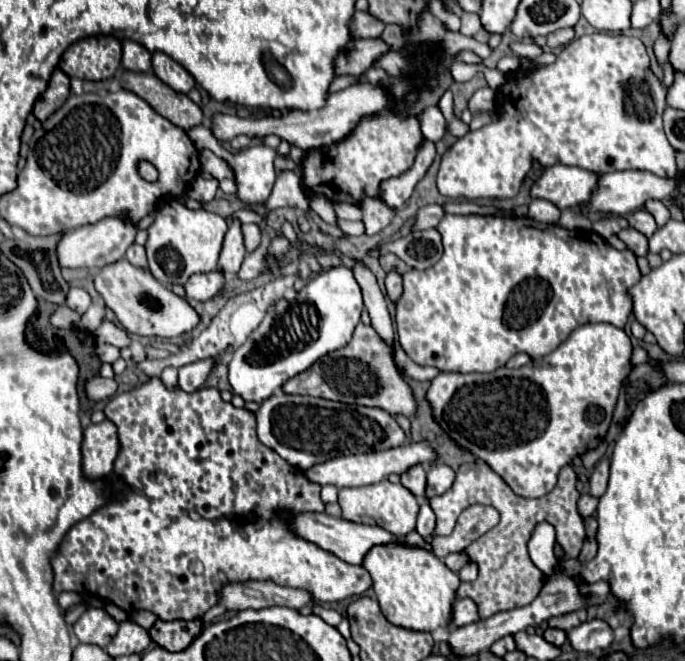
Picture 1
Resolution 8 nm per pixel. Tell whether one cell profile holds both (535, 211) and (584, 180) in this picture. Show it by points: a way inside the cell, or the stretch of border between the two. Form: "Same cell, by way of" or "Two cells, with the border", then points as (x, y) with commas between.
Two cells, with the border (534, 198), (546, 199), (547, 201), (553, 203), (555, 207), (558, 207), (561, 210)

